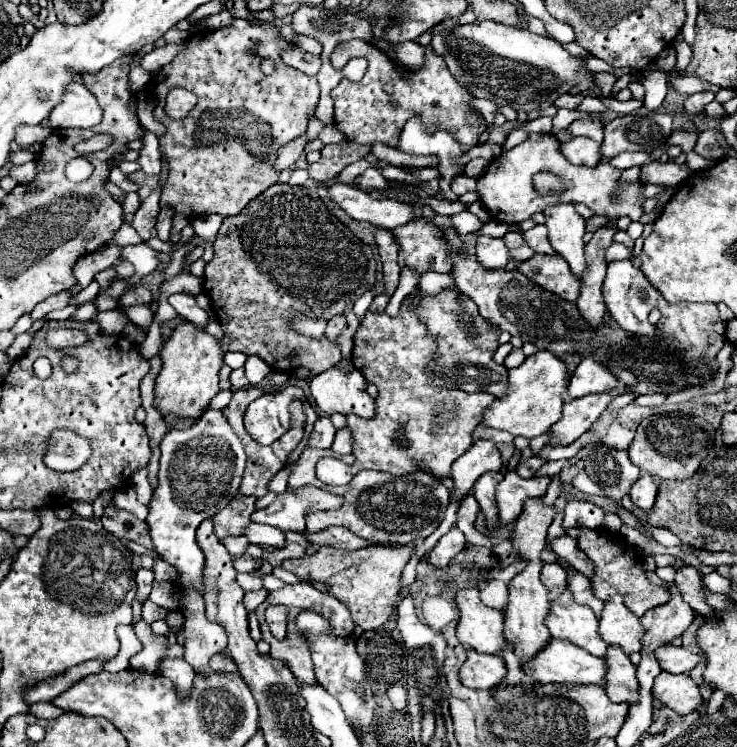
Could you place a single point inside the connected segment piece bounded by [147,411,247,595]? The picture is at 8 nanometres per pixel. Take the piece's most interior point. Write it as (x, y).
(200, 468)

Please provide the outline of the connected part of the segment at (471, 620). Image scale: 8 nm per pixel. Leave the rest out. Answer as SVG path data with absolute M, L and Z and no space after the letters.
M461 589L457 595L461 619L457 623L457 639L461 645L475 649L477 653L501 655L505 643L505 617L481 603L479 589Z

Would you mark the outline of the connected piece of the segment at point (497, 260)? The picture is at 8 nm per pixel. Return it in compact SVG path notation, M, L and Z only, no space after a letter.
M479 237L477 239L477 261L487 269L501 269L509 261L509 249L505 249L503 239Z

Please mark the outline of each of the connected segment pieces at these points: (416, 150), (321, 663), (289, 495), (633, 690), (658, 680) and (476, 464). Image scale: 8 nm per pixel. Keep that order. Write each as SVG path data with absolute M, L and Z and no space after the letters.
M411 117L401 129L397 149L409 155L435 155L439 159L437 169L442 177L439 190L443 193L443 198L449 201L458 200L459 197L451 190L450 185L453 177L463 173L463 165L455 163L455 159L463 157L465 151L453 137L453 133L449 133L447 129L431 131L421 121L421 117Z
M301 611L297 615L295 623L297 623L297 631L309 643L313 663L315 663L317 683L321 687L325 687L333 697L337 697L337 701L341 701L341 707L343 707L347 721L353 729L363 731L365 727L369 727L371 721L373 721L377 705L375 705L375 699L373 699L373 691L371 691L371 687L365 679L365 663L357 655L355 639L351 635L349 637L333 635L329 621L325 617L321 617L319 613L313 613L313 611Z
M303 487L279 495L269 507L253 513L253 523L277 527L281 531L303 531L305 515L317 509L337 509L343 503L341 497L321 491L317 487Z
M613 645L605 657L607 663L607 697L615 703L637 703L639 701L639 685L637 685L637 667L631 663L629 655Z
M661 671L655 677L653 695L663 705L677 711L679 715L687 715L687 713L693 713L703 707L703 697L701 697L699 685L687 673L675 675L675 673Z
M489 439L475 441L465 455L461 455L453 463L453 483L455 483L455 495L457 499L465 497L471 489L473 483L487 471L499 471L503 467L501 463L501 451L497 445Z

